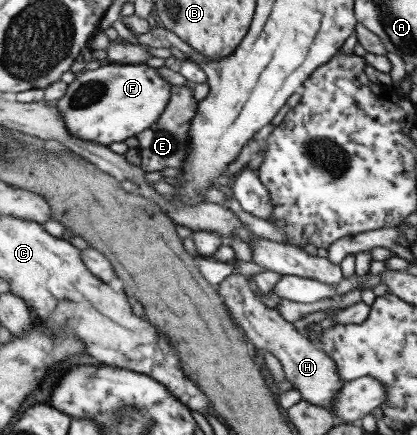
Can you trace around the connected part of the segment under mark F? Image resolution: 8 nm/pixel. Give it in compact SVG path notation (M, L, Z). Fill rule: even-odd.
M108 64L77 74L68 84L65 96L56 100L55 104L71 136L108 146L151 128L167 107L171 86L158 76L156 69L147 64Z

